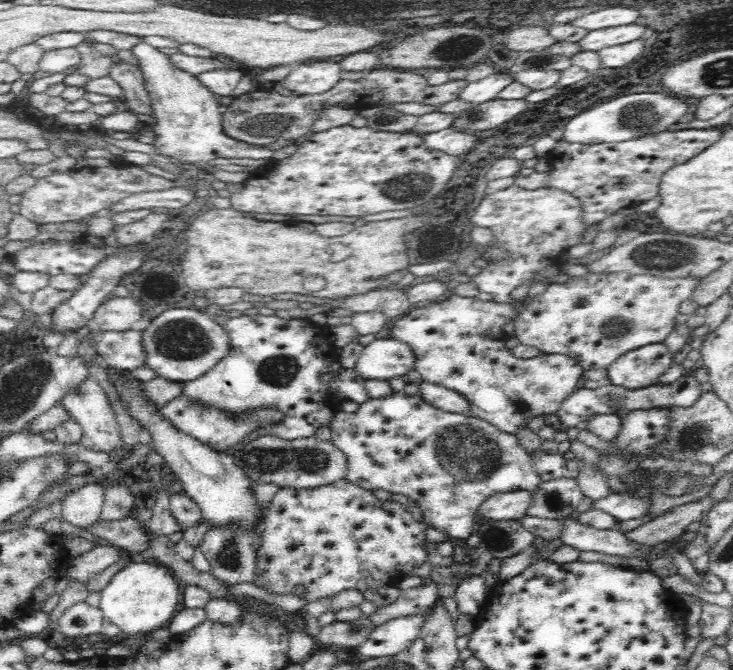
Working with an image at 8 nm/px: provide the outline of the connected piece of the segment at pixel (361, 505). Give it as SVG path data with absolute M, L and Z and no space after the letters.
M346 479L315 489L279 488L274 494L264 519L261 546L257 550L257 586L270 594L294 595L295 587L304 585L306 594L300 598L311 603L325 597L334 597L346 589L378 590L398 584L411 576L412 571L429 561L423 545L426 523L417 522L400 503L380 501L372 491L348 482Z

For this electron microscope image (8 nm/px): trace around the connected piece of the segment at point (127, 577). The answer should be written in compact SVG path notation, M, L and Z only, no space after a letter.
M150 559L144 562L128 561L101 592L99 608L103 618L116 624L121 634L140 634L164 627L175 616L176 609L180 609L178 596L181 584L162 563Z

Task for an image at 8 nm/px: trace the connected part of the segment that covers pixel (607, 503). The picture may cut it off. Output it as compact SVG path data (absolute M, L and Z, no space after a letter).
M612 493L606 498L594 500L592 507L600 509L612 515L617 522L642 518L650 514L652 500L648 497L624 497L618 493Z

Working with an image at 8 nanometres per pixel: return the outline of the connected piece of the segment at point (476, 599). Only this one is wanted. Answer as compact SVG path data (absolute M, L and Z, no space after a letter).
M483 574L464 578L454 596L459 615L474 615L476 617L487 603L488 597Z

